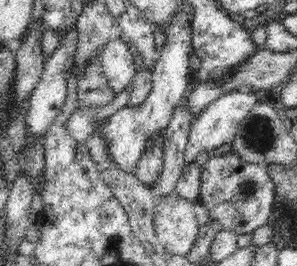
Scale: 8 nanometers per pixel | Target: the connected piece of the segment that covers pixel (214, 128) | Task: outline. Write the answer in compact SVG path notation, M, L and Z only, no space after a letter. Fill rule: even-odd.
M240 89L224 95L221 95L216 101L213 101L209 106L205 107L197 117L192 121L189 139L187 141L187 149L185 149L185 166L191 163L201 152L212 153L216 148L223 143L230 143L237 135L239 125L247 113L261 101L271 99L268 94L262 92L250 93L248 89Z

